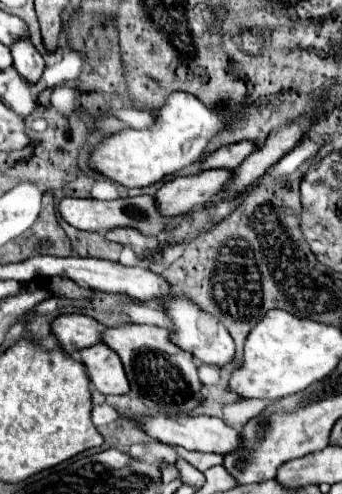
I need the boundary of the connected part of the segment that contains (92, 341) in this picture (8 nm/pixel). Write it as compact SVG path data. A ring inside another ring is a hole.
M62 315L52 321L52 333L66 351L80 351L102 343L102 325L88 315Z

